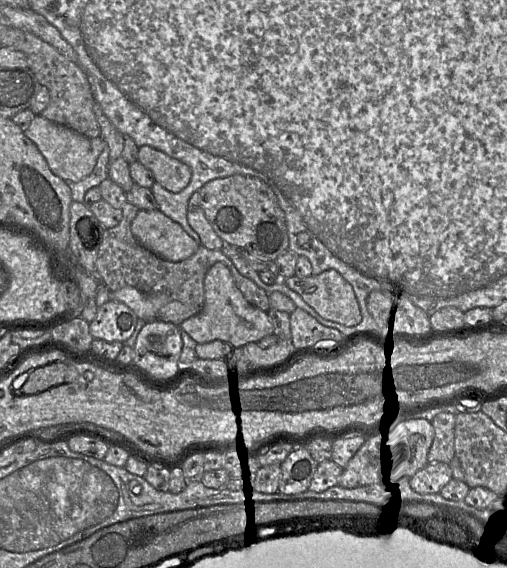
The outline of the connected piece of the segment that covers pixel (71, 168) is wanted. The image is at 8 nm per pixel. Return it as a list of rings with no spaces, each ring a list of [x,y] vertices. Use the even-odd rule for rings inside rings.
[[[41,115],[34,117],[24,133],[38,147],[51,171],[66,182],[79,182],[90,175],[104,147],[104,141],[100,136],[88,138]]]

